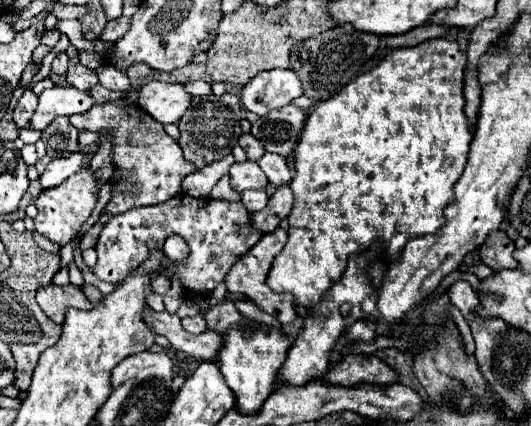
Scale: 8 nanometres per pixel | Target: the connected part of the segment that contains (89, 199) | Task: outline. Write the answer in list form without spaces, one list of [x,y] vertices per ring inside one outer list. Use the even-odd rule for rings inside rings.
[[[82,169],[80,173],[74,173],[62,185],[46,189],[36,199],[36,207],[38,207],[38,217],[34,219],[36,231],[58,245],[66,245],[72,237],[76,237],[76,233],[84,225],[84,221],[90,217],[90,213],[96,205],[96,199],[98,199],[98,187],[96,187],[96,179],[94,179],[94,171]]]

